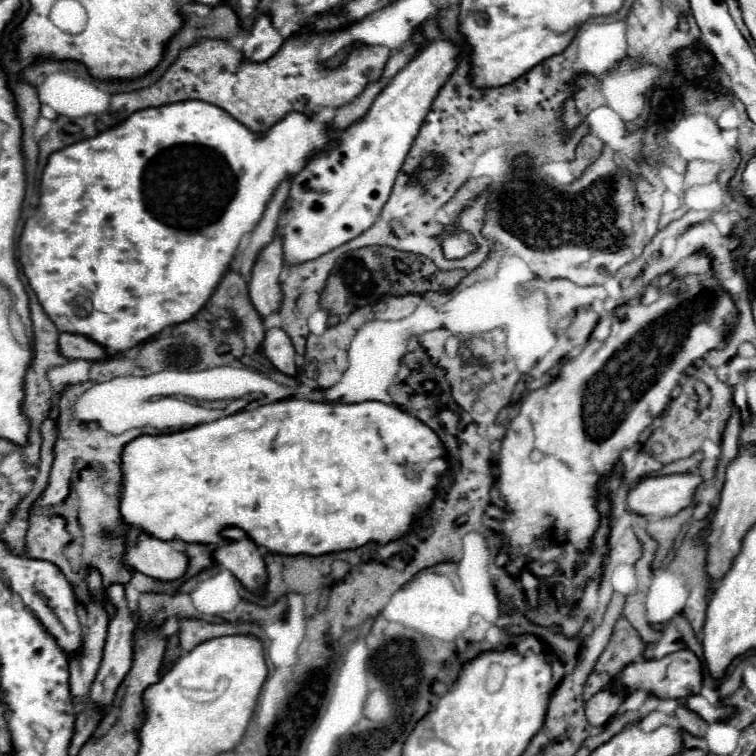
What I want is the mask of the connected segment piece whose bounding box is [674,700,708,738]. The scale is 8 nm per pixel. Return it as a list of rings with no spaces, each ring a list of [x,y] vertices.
[[[678,700],[678,708],[676,708],[674,714],[676,714],[680,726],[682,726],[688,734],[692,734],[692,736],[696,736],[696,738],[704,738],[704,736],[706,736],[708,724],[706,724],[702,718],[698,718],[694,712],[690,712],[690,710],[684,706],[682,700]]]

